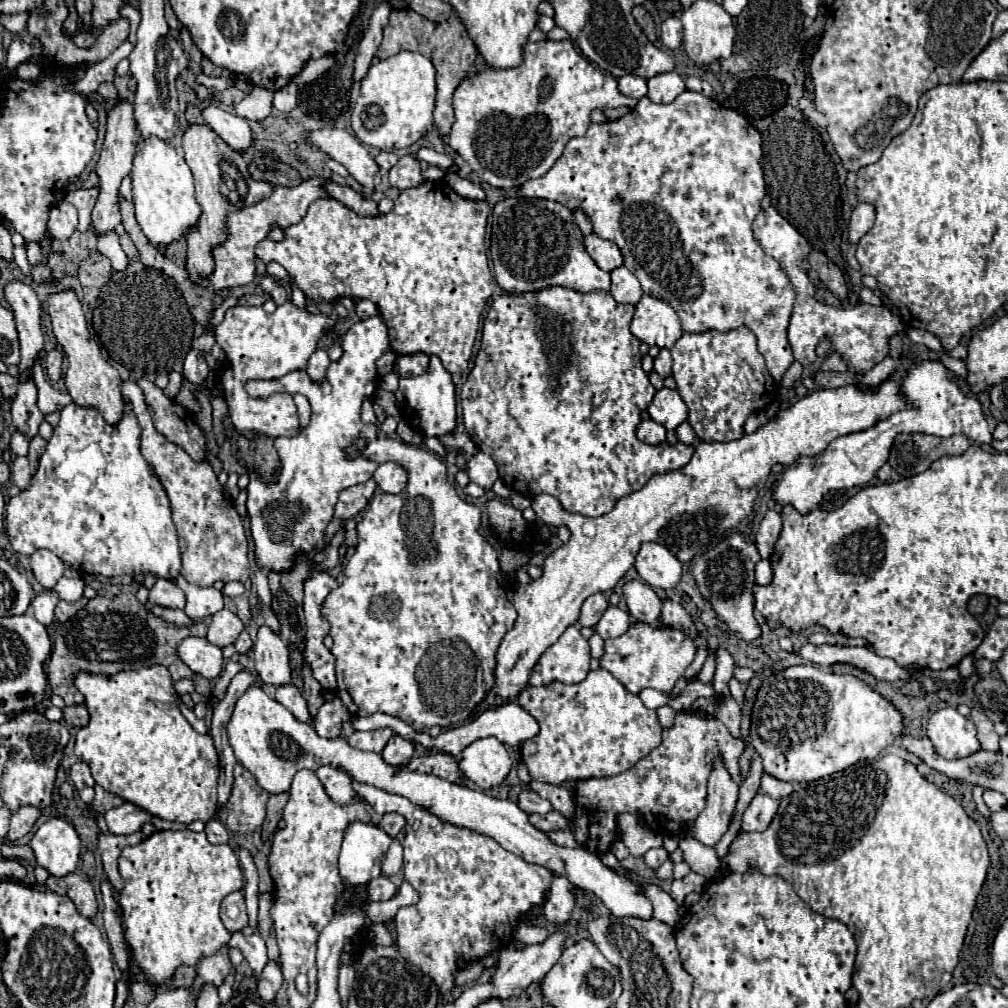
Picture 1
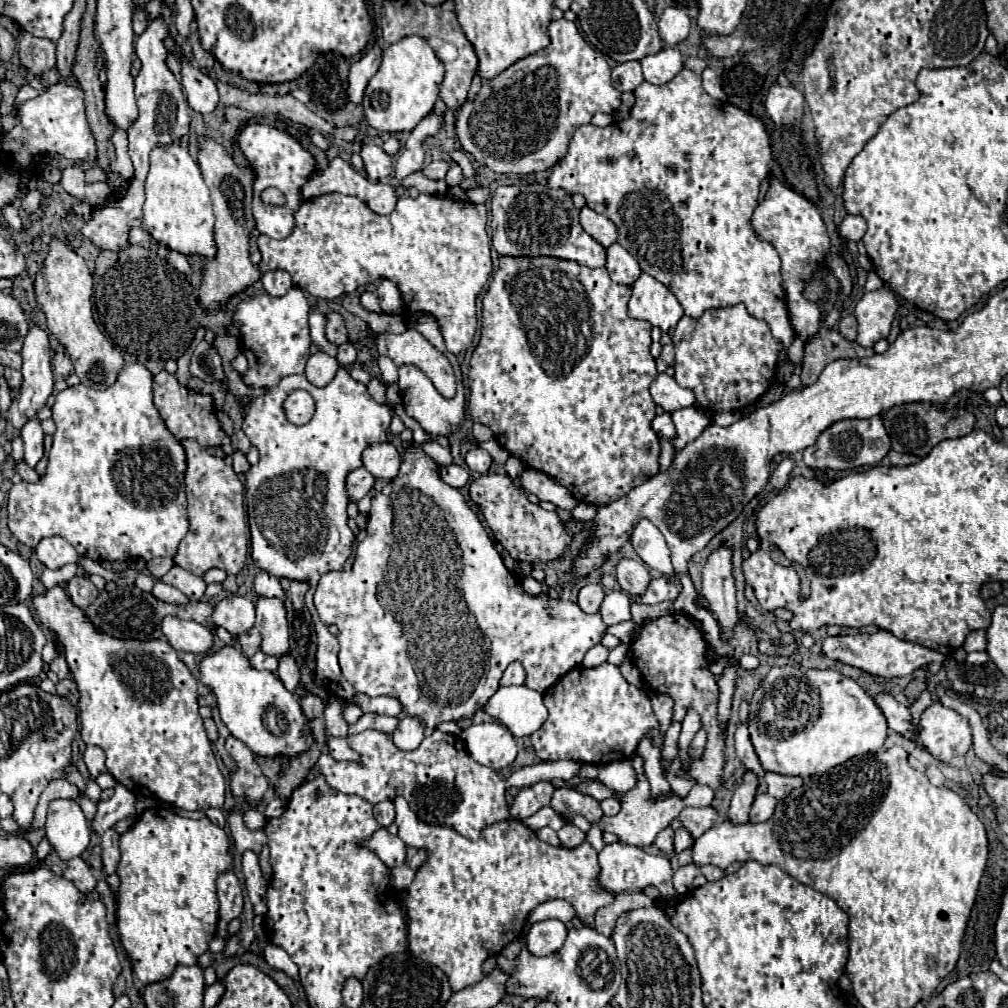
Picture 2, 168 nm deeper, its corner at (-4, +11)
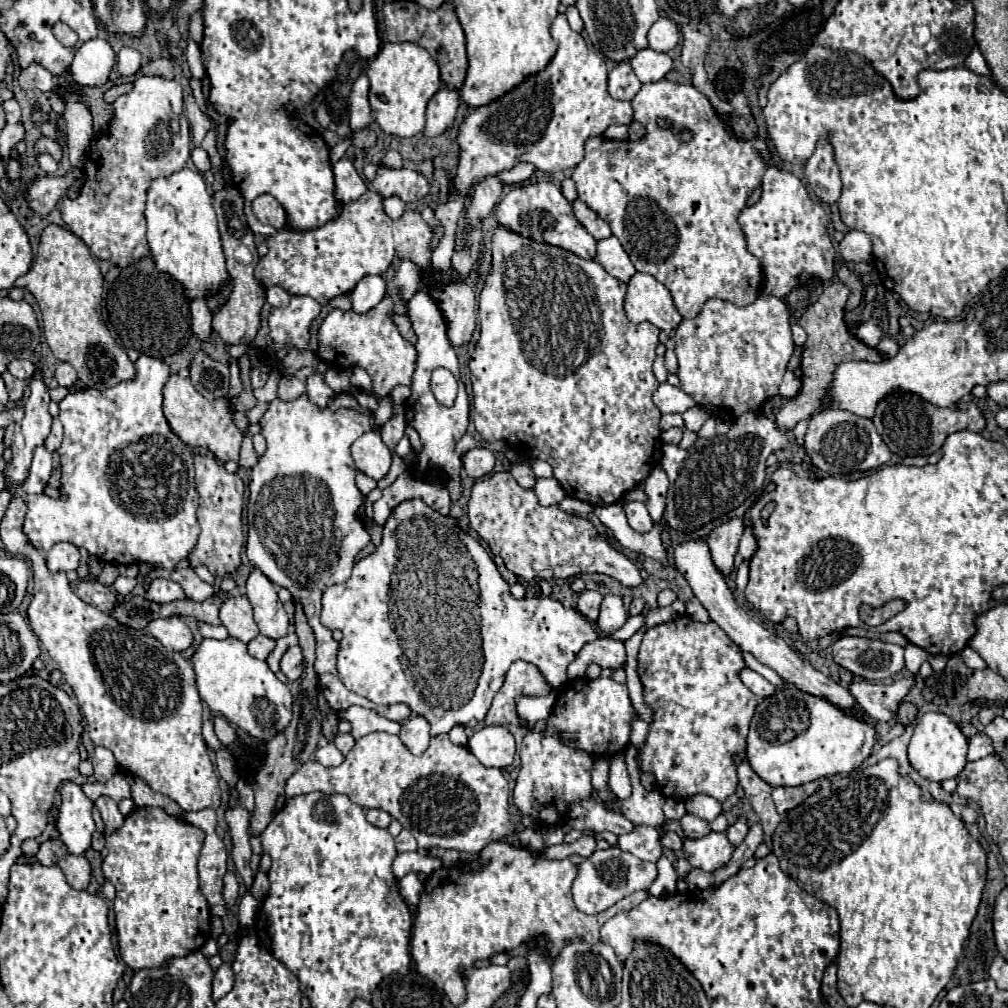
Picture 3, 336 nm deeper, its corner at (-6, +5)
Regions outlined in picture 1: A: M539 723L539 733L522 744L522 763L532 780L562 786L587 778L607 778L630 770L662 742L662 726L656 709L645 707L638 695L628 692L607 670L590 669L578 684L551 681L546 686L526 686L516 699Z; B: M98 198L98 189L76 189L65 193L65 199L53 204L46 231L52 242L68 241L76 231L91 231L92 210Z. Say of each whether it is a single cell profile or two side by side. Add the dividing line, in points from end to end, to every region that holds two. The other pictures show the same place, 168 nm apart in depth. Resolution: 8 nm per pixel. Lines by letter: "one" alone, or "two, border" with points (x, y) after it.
A: one
B: two, border (64, 200), (68, 201), (77, 211), (76, 230)

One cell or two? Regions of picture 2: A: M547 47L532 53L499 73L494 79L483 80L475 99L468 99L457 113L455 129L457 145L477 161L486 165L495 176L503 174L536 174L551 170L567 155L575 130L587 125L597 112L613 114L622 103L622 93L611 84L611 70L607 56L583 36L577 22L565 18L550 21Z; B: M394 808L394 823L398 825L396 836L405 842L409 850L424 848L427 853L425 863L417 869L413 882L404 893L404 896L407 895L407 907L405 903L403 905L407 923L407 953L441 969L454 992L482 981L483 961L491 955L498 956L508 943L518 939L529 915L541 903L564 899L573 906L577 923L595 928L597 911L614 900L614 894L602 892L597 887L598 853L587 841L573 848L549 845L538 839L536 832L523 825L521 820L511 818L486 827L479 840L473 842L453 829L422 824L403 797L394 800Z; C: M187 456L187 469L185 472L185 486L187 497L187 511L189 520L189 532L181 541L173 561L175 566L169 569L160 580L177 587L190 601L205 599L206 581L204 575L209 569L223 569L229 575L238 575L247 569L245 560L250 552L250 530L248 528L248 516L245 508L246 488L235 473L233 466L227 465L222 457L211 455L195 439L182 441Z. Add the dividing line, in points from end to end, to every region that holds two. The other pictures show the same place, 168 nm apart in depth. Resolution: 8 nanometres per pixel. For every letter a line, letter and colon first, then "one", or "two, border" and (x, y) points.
A: one
B: one
C: two, border (175, 566), (181, 566), (201, 576)

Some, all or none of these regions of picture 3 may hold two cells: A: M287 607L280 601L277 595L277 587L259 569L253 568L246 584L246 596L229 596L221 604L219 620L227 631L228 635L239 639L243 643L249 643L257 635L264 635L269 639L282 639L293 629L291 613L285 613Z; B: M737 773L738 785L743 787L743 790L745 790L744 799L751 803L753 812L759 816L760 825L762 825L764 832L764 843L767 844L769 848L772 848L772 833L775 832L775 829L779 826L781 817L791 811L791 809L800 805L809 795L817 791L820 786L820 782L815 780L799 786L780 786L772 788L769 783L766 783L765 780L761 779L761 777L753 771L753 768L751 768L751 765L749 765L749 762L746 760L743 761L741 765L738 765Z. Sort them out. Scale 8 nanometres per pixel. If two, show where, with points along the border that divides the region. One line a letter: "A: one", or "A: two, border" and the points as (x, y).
A: two, border (246, 595), (250, 602), (254, 623), (260, 634)
B: two, border (773, 788), (771, 797), (776, 811), (781, 816)

